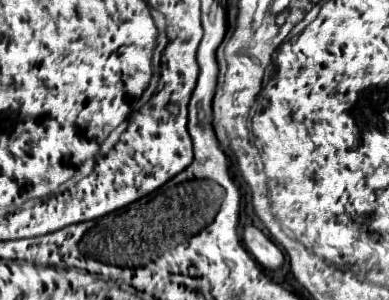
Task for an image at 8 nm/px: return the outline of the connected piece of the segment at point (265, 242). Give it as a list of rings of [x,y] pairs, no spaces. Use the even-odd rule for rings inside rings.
[[[246,225],[244,227],[244,243],[248,247],[248,251],[252,253],[252,257],[264,267],[264,269],[270,269],[270,271],[276,271],[282,267],[284,263],[284,253],[282,249],[270,241],[258,227],[254,225]]]

